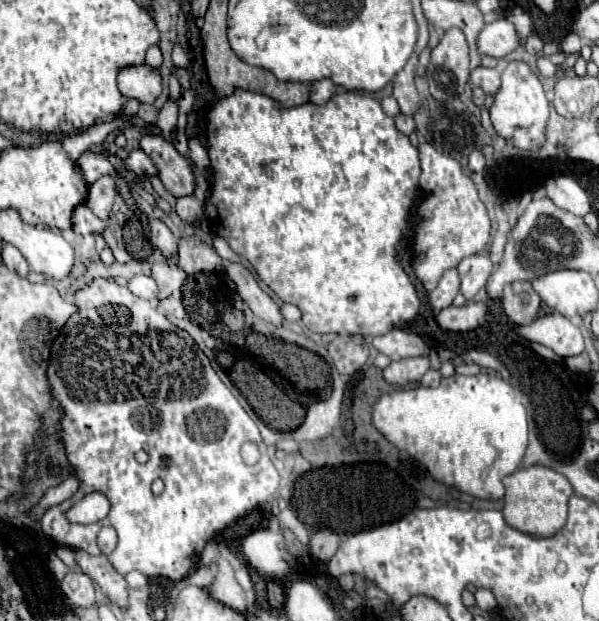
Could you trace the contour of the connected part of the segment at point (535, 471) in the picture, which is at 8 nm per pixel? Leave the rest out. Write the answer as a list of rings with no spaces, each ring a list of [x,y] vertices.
[[[530,465],[514,471],[512,475],[502,479],[506,487],[504,495],[504,519],[510,527],[518,531],[528,531],[530,535],[554,535],[566,523],[566,503],[568,497],[574,493],[568,479],[544,465]]]

